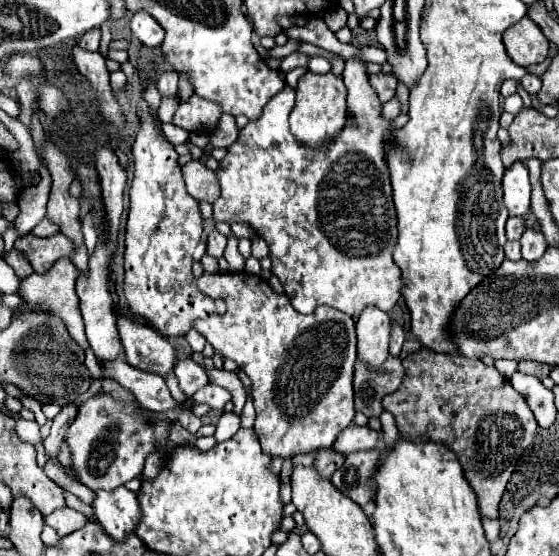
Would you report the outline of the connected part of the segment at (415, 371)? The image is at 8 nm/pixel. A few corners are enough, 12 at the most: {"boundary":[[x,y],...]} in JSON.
{"boundary":[[421,348],[383,398],[497,506],[539,428],[495,368]]}

